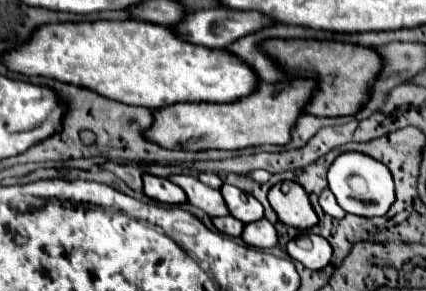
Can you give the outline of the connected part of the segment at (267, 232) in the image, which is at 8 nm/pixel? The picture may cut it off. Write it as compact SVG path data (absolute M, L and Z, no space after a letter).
M261 218L259 222L245 224L245 230L241 234L245 244L255 246L255 248L271 248L277 244L277 234L273 224L267 218Z

